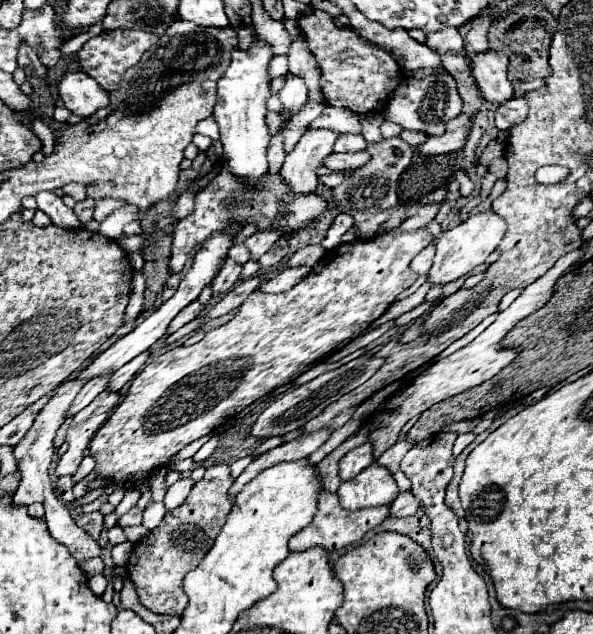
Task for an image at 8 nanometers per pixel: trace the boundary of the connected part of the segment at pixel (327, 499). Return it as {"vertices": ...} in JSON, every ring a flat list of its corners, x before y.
{"vertices":[[323,490,319,496,319,510,317,510,313,522,289,540,289,544,291,544,289,548,299,550,299,552,313,548,313,546,323,546,325,550,339,550,343,546,349,546,349,544,361,540,367,532,371,532,375,526,379,526,387,516,389,516,389,506,375,506,369,510,355,510,355,512,345,510,345,508,341,508,337,494]]}

